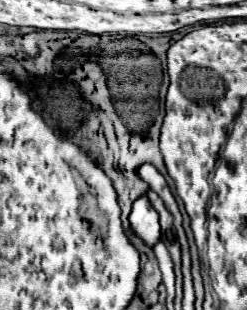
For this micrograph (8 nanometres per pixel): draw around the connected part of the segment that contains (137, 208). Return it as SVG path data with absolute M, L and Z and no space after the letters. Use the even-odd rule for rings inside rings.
M141 195L135 203L133 203L133 211L129 215L131 227L133 231L149 245L153 247L155 241L159 241L161 231L159 231L159 215L157 211L151 207L149 197Z

